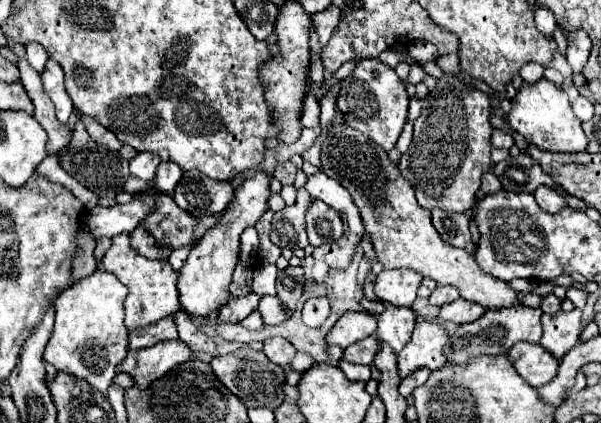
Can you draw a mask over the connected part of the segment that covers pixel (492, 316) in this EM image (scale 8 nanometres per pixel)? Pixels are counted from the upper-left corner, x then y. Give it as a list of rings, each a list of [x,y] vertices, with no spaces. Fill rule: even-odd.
[[[503,307],[503,309],[489,309],[477,323],[461,325],[459,333],[451,335],[451,349],[447,351],[449,363],[467,363],[471,357],[479,355],[503,355],[507,353],[517,341],[539,343],[541,339],[541,315],[543,311],[537,307]]]

